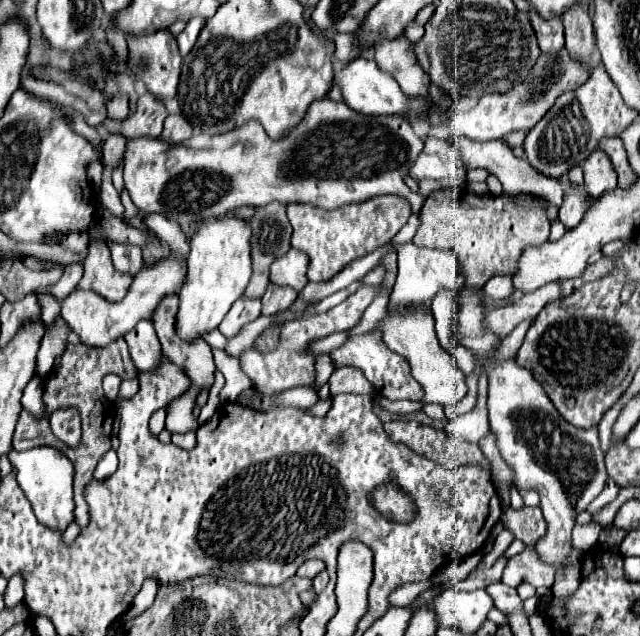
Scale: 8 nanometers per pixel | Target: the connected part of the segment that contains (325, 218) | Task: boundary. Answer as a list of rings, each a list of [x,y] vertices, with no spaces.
[[[377,196],[361,204],[347,204],[337,210],[323,210],[311,204],[289,204],[287,216],[293,226],[291,246],[309,256],[307,278],[311,282],[327,282],[351,260],[373,252],[387,244],[411,216],[411,204],[403,196]]]

